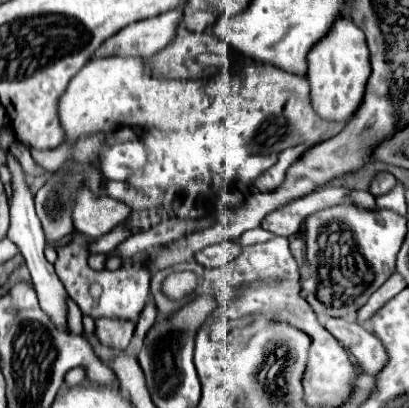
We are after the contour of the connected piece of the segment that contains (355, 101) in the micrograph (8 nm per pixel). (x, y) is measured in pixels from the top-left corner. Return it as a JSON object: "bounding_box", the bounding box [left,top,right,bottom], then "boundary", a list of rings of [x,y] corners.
{"bounding_box":[308,19,372,123],"boundary":[[[340,19],[334,25],[334,31],[330,31],[330,35],[322,39],[318,47],[312,47],[308,55],[308,83],[314,111],[324,121],[348,123],[362,103],[370,73],[372,67],[364,33],[352,23],[352,19]]]}

